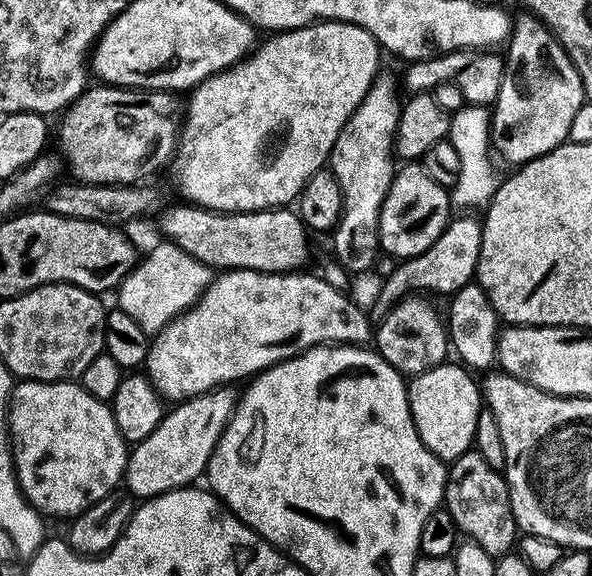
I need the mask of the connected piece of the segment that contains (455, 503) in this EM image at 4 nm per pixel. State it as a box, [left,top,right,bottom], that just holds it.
[444,451,520,557]

